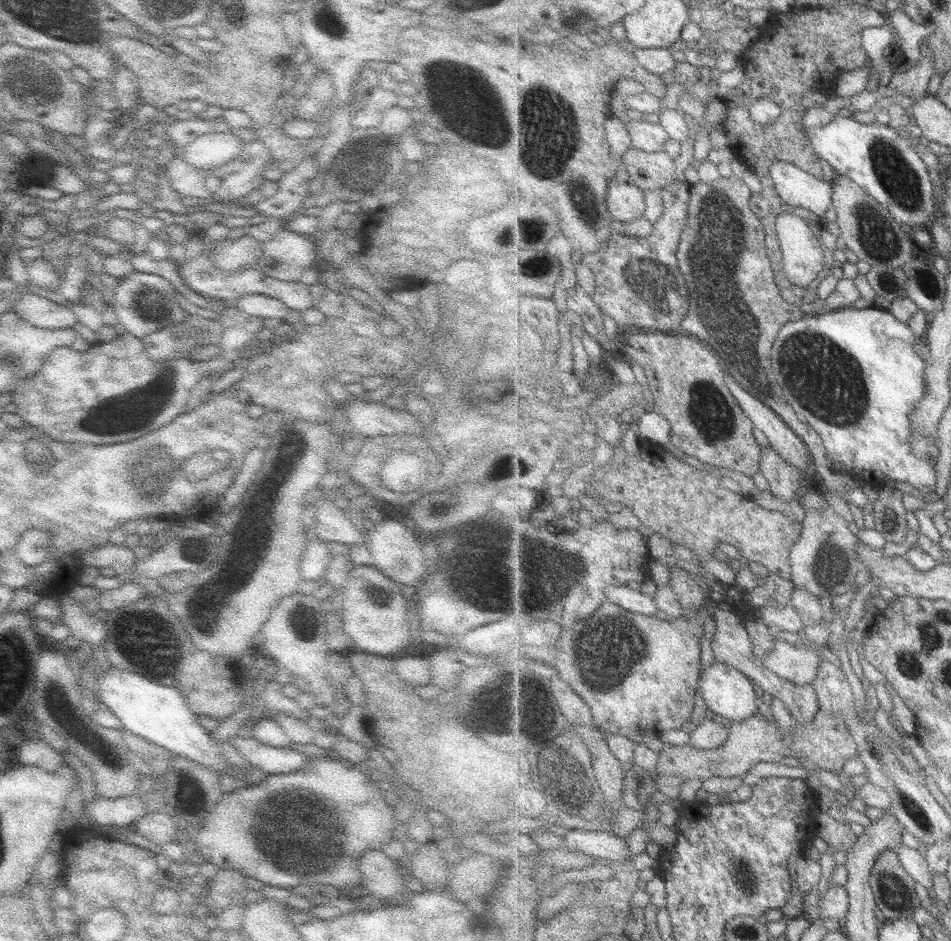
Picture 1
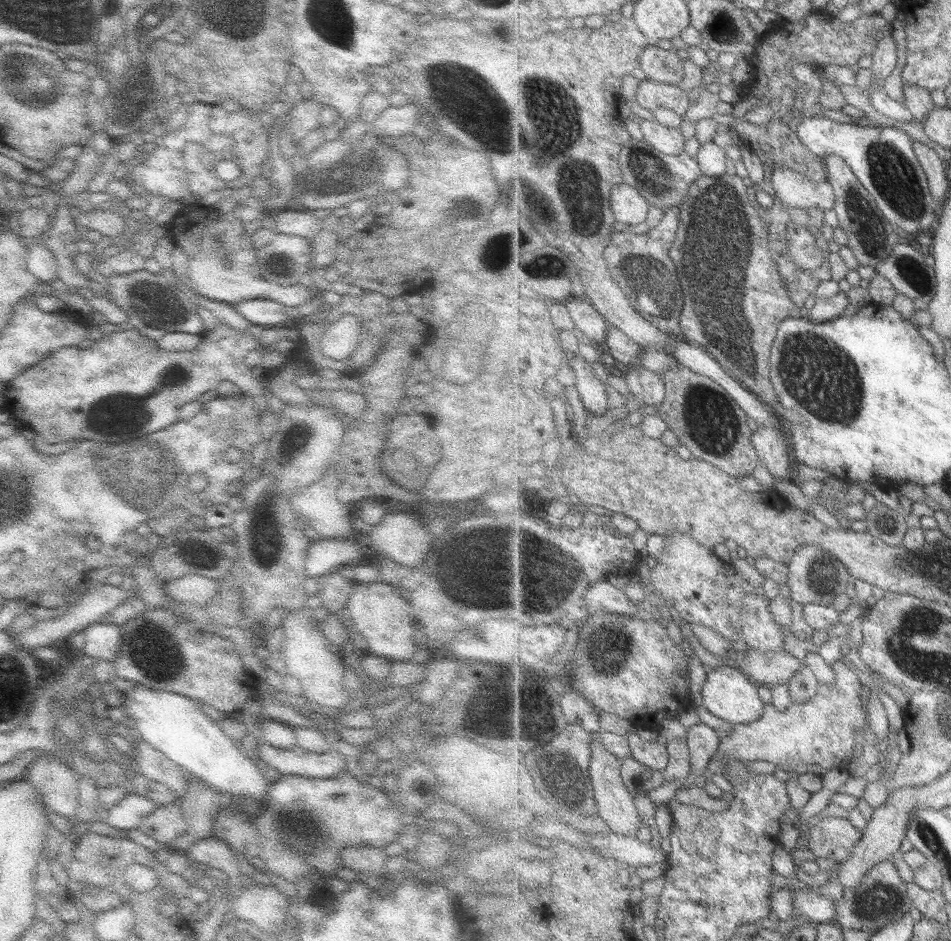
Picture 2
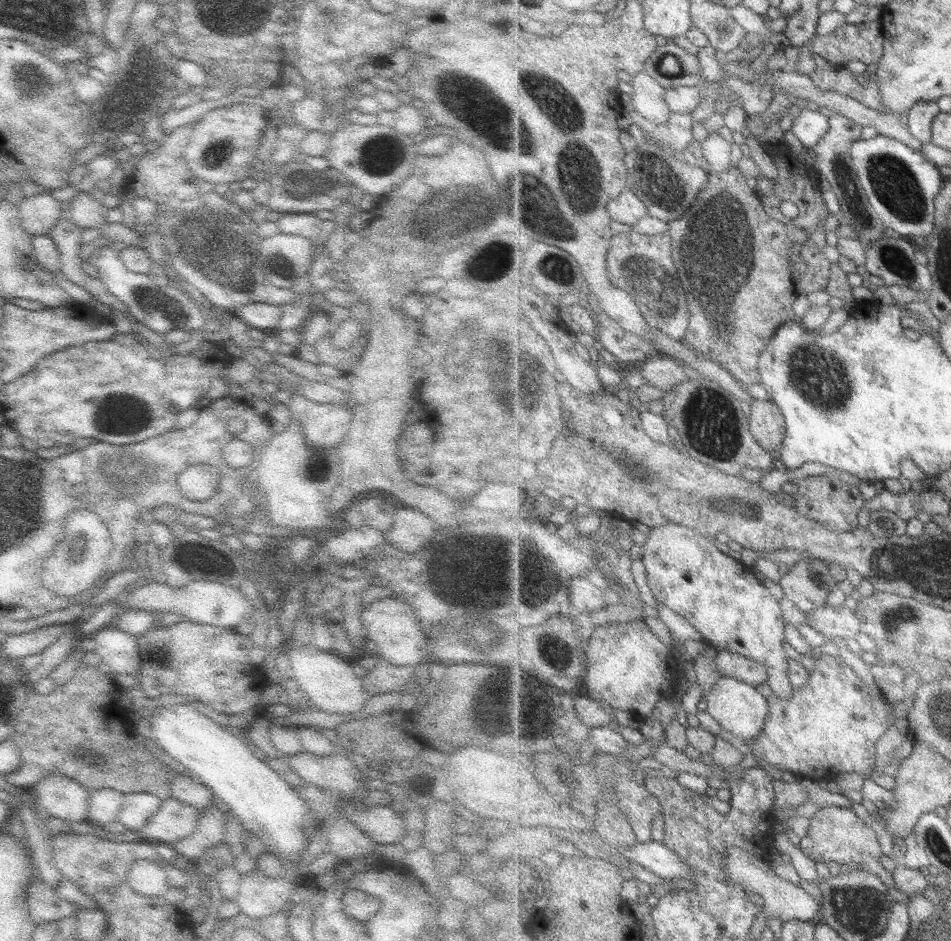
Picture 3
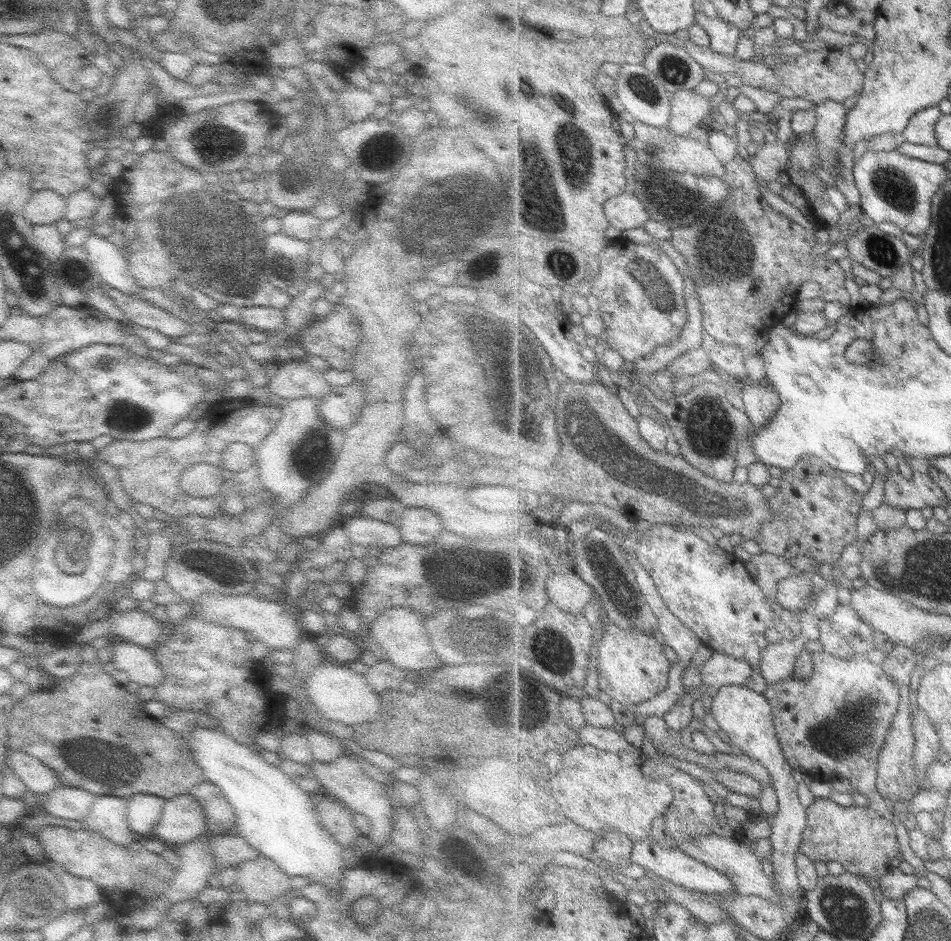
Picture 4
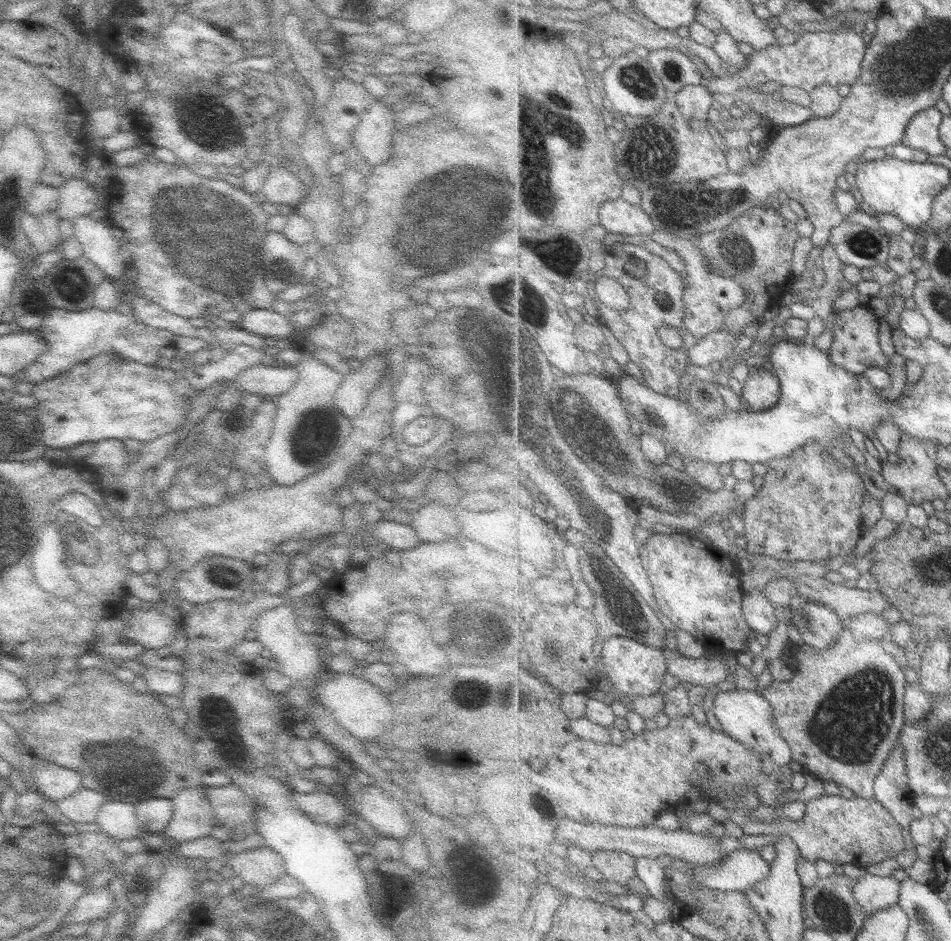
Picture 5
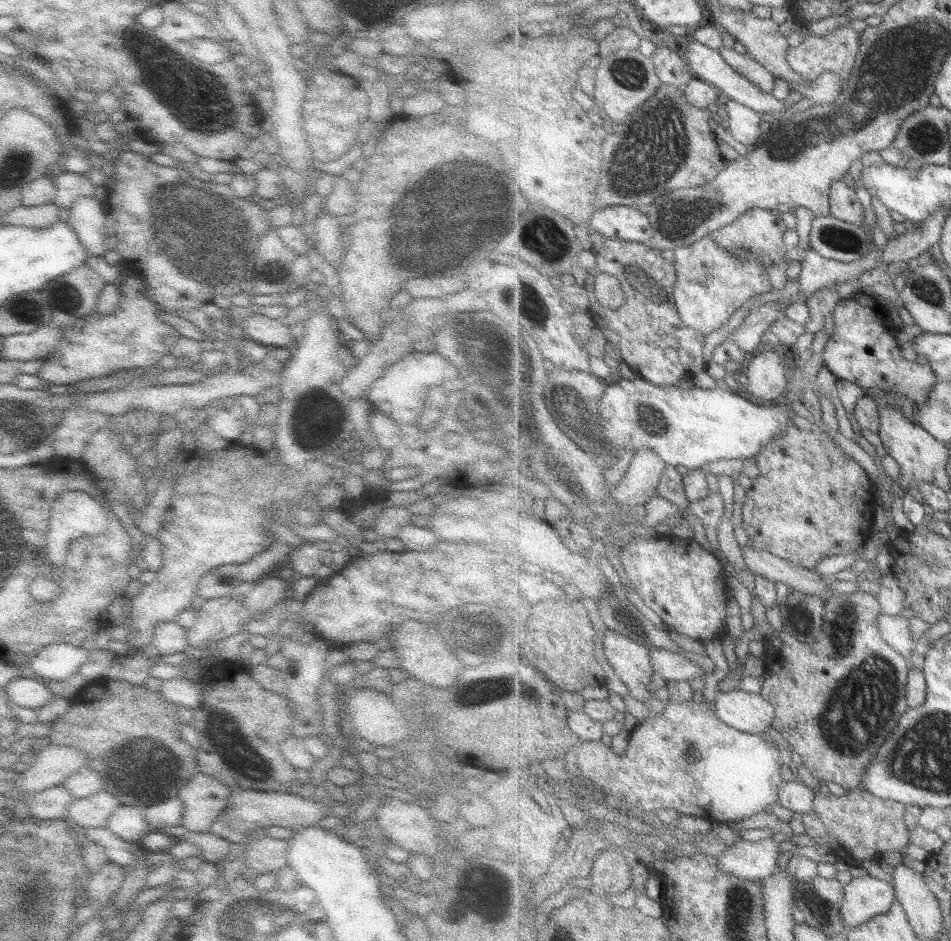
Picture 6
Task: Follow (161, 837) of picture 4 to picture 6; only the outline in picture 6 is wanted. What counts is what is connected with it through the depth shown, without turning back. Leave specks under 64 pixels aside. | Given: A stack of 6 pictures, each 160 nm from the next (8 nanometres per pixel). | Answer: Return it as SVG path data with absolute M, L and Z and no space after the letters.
M197 772L178 792L183 801L180 826L193 833L205 833L225 808L231 791L221 781Z

